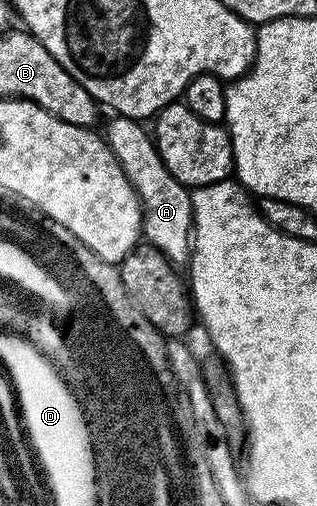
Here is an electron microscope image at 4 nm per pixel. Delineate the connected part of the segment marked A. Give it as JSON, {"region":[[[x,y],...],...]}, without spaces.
{"region":[[[111,117],[111,122],[104,129],[106,146],[116,156],[120,168],[124,168],[124,176],[132,184],[142,205],[142,232],[145,241],[155,246],[160,253],[182,268],[189,263],[192,249],[192,231],[194,213],[192,212],[191,191],[164,164],[160,152],[156,148],[151,131],[146,130],[137,118]]]}

